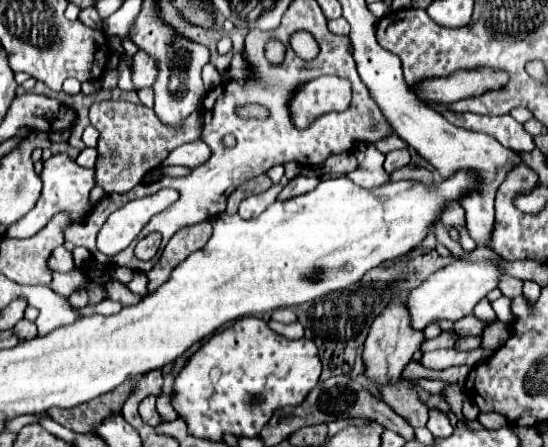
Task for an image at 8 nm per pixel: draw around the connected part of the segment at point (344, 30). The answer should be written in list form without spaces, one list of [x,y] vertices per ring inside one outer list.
[[[343,16],[337,18],[337,20],[327,20],[327,28],[333,34],[349,34],[349,24],[347,24],[347,20]]]

